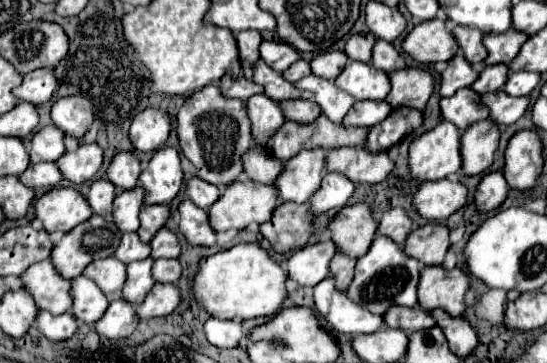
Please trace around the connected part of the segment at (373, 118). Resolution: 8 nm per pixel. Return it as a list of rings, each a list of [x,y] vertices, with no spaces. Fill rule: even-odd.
[[[356,101],[354,107],[344,117],[344,125],[372,127],[390,115],[392,107],[386,101]]]

